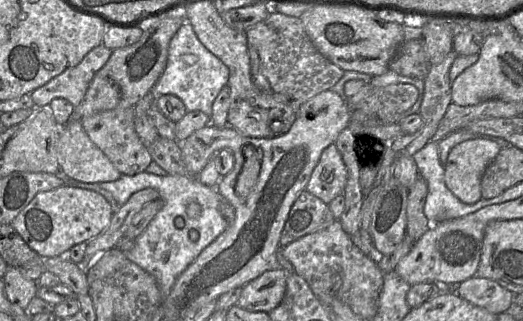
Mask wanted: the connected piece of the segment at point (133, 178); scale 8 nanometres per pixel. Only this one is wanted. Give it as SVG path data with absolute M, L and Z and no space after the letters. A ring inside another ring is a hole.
M147 171L134 175L122 174L117 180L102 182L99 184L102 189L109 191L113 195L119 206L123 205L132 194L142 189L154 188L159 192L160 198L164 202L163 207L149 222L146 229L134 240L133 247L124 252L124 254L129 260L154 276L162 294L163 305L163 301L166 300L170 294L177 277L228 227L229 224L227 220L219 211L219 204L221 202L220 194L218 193L216 187L202 184L196 176L182 176L177 174L160 176ZM193 202L198 203L202 208L201 214L198 218L191 218L187 214L187 207ZM191 230L197 230L199 232L198 240L192 241L190 239L189 233Z

